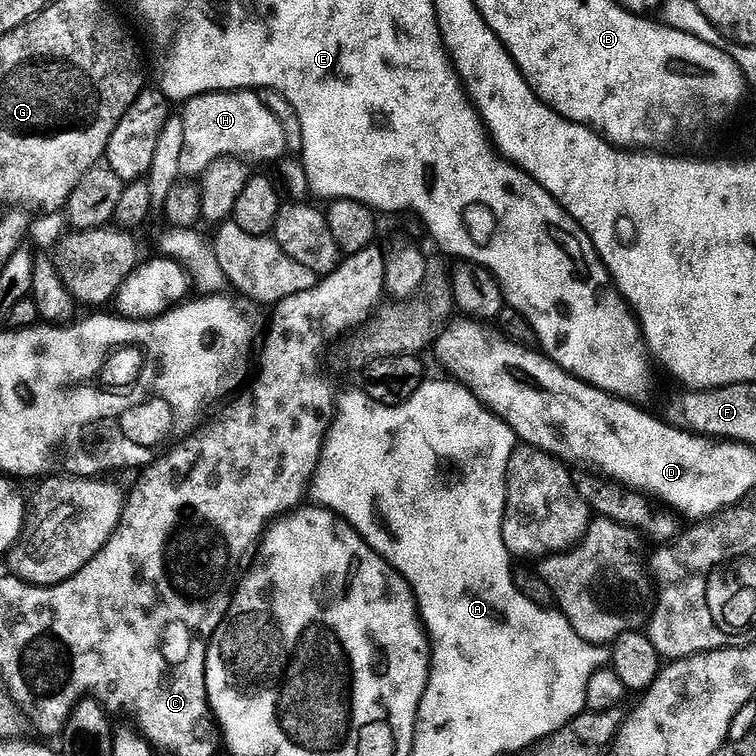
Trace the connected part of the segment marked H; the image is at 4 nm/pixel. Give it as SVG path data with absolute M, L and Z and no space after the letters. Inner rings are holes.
M255 91L207 92L192 97L183 108L186 144L182 150L180 170L185 177L203 177L212 164L229 158L249 165L272 164L275 160L285 159L289 133L285 132L279 118L260 101Z

